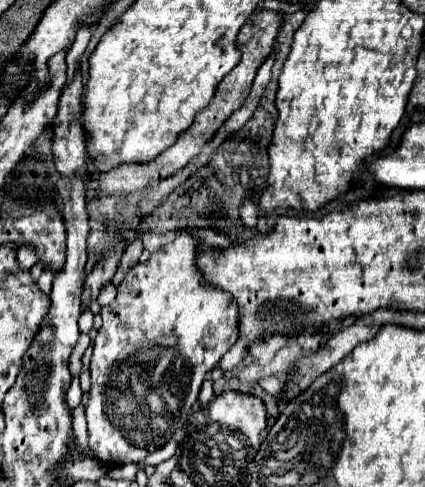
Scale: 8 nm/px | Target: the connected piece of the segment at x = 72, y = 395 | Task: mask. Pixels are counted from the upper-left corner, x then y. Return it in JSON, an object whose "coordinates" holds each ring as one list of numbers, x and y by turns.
{"coordinates":[[73,377,71,387,67,391,67,405,69,405,69,409,75,409,81,403,81,395,83,395,83,391,79,387,79,377]]}

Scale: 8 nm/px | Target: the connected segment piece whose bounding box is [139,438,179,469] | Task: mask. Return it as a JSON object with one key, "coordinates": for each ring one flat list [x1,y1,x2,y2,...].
{"coordinates":[[173,438,170,439,161,449,147,455,147,459,143,459,139,463,141,469,145,469,147,466,157,466,158,464,173,457,179,449,179,443]]}

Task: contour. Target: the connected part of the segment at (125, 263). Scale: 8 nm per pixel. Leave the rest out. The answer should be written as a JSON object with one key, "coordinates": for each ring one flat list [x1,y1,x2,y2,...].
{"coordinates":[[133,241,133,243,131,243,131,249,127,249,127,253,123,253,123,257,121,257,121,261,119,261,119,267,117,267,117,273,115,273,115,277,113,277,113,285,115,285,115,287,119,287,119,285,123,283,125,275,127,275,127,269,131,269,131,267,139,261,141,251,143,251,141,241]]}

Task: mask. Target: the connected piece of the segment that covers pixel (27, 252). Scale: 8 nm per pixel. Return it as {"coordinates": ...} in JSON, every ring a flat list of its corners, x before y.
{"coordinates":[[23,245,17,249,17,263,23,271,29,271,37,263,37,255,29,245]]}

